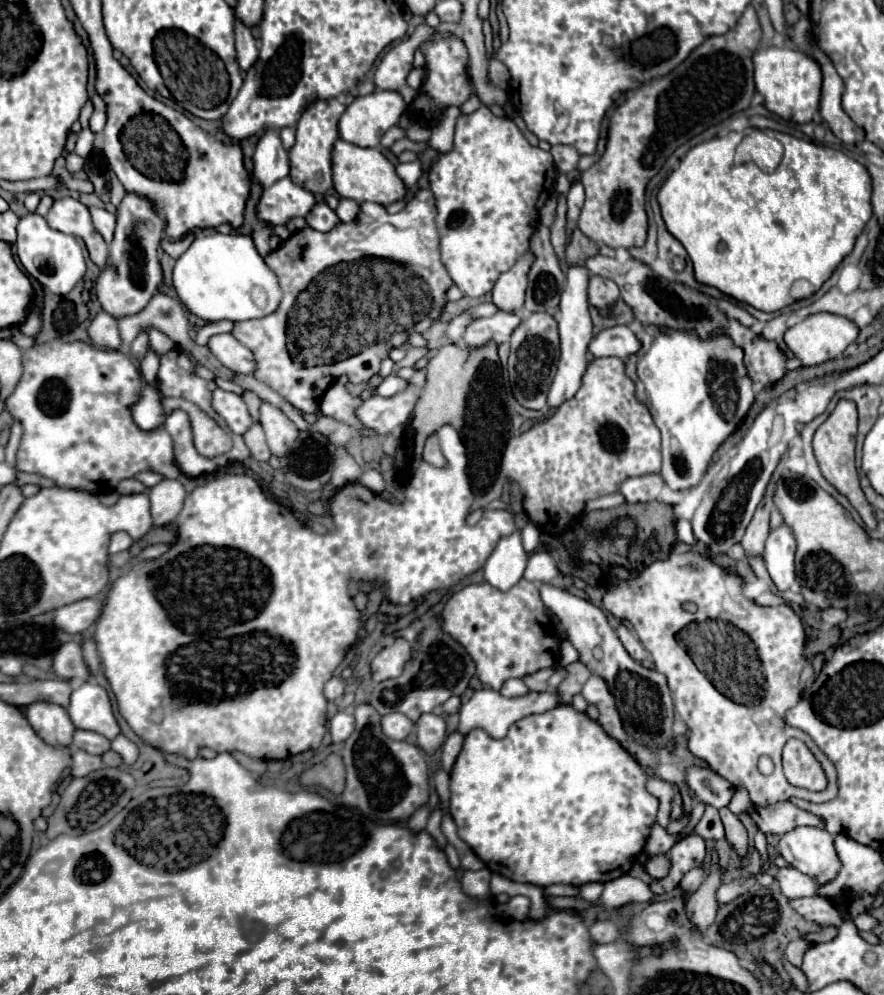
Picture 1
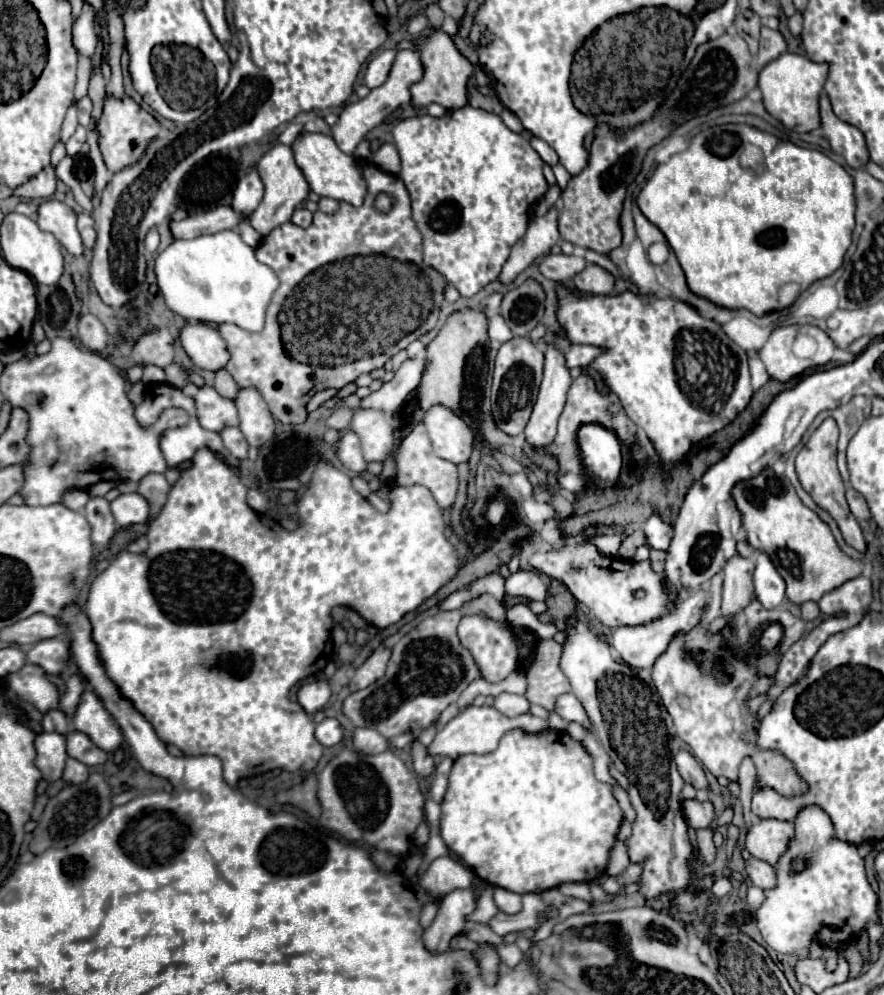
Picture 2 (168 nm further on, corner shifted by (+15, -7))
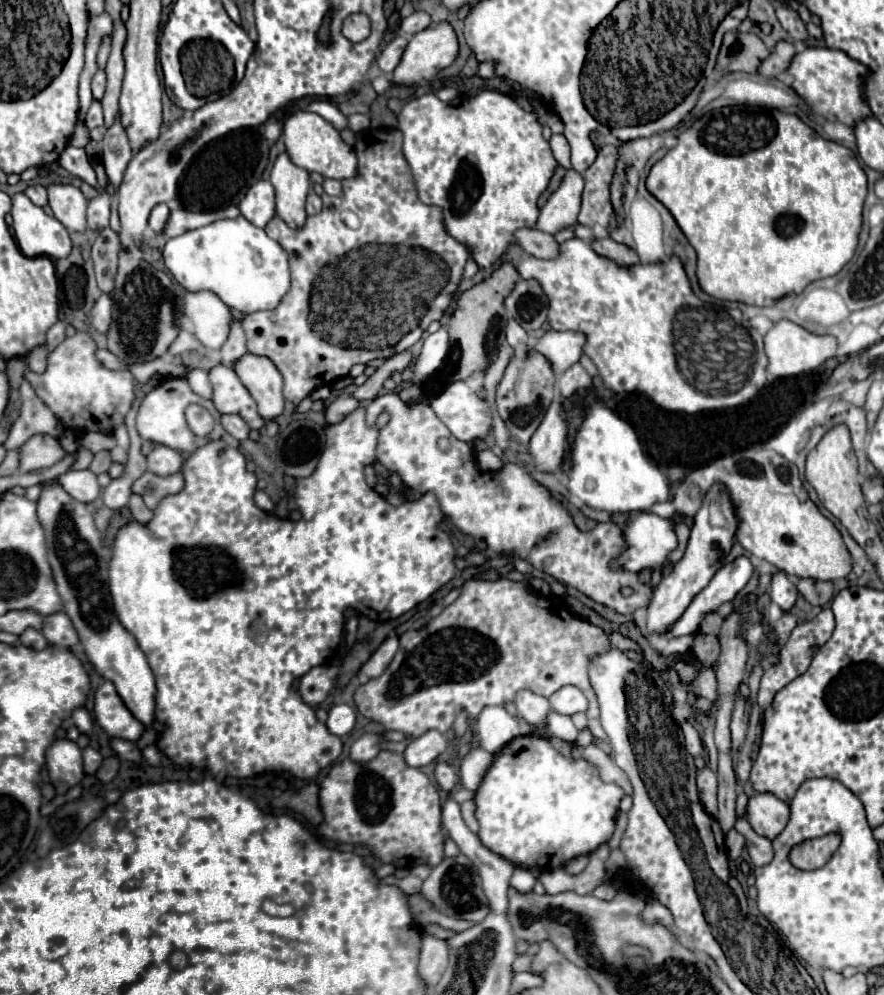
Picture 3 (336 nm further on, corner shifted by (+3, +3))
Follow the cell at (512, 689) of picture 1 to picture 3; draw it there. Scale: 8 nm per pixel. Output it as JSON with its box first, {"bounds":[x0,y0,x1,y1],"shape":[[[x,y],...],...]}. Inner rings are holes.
{"bounds":[515,690,551,728],"shape":[[[521,690],[521,694],[517,694],[515,706],[517,706],[519,716],[535,728],[543,728],[547,722],[547,716],[551,712],[547,698],[533,694],[529,690]]]}

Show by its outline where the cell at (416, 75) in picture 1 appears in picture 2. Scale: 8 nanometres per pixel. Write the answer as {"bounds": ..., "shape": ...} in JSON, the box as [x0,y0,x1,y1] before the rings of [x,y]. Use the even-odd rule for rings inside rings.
{"bounds":[331,50,423,154],"shape":[[[399,50],[397,52],[397,58],[395,58],[395,64],[391,68],[391,74],[387,78],[387,82],[379,88],[373,88],[369,92],[369,96],[365,96],[363,100],[357,100],[353,104],[347,104],[343,108],[343,112],[339,114],[339,120],[337,124],[331,128],[333,130],[333,140],[337,142],[337,146],[345,152],[345,154],[353,154],[355,146],[367,136],[367,132],[371,132],[373,128],[377,128],[393,110],[397,110],[399,106],[403,104],[409,104],[411,100],[411,92],[409,92],[409,86],[417,80],[421,80],[423,76],[423,66],[421,66],[421,60],[419,60],[419,54],[413,52],[413,50]]]}

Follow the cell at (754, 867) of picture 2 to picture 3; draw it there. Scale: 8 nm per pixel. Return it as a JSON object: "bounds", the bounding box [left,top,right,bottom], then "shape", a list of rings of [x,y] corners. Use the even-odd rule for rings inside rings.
{"bounds":[735,818,773,866],"shape":[[[739,818],[737,824],[735,824],[735,828],[745,836],[745,840],[747,840],[745,848],[747,848],[747,854],[749,854],[749,858],[751,858],[751,862],[755,866],[763,866],[765,862],[771,862],[773,860],[773,846],[771,846],[771,840],[769,838],[759,836],[749,826],[749,822],[745,818]]]}

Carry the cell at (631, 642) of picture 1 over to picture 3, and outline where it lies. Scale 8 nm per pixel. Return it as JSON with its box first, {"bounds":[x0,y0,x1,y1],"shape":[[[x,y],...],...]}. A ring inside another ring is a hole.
{"bounds":[663,554,755,638],"shape":[[[747,554],[735,558],[733,562],[719,568],[717,574],[713,576],[713,580],[709,582],[709,586],[703,588],[693,598],[693,602],[689,604],[685,614],[677,620],[677,626],[673,626],[673,630],[669,630],[669,634],[663,634],[663,636],[675,638],[675,636],[693,634],[699,628],[705,614],[715,612],[723,602],[731,602],[747,586],[753,572],[755,572],[755,566],[751,564]]]}

